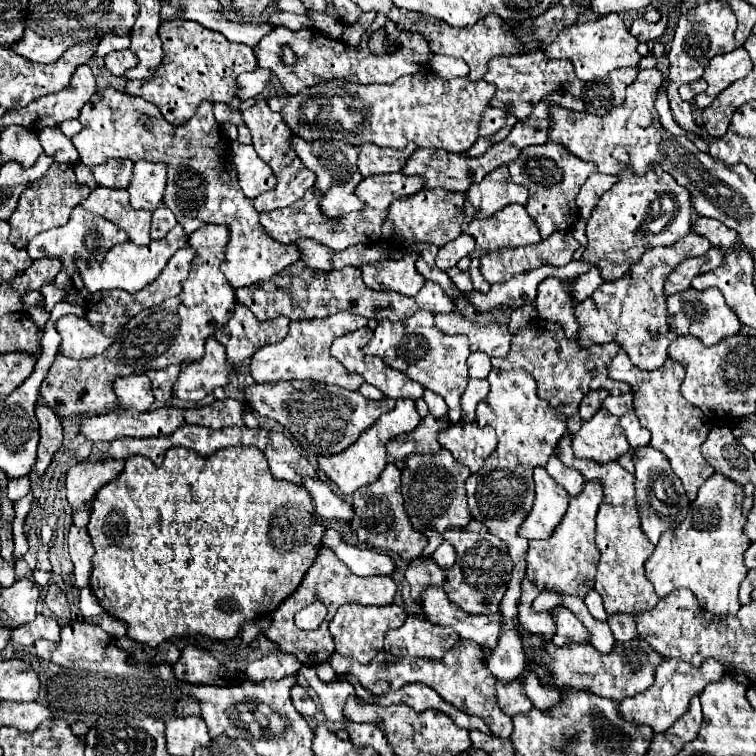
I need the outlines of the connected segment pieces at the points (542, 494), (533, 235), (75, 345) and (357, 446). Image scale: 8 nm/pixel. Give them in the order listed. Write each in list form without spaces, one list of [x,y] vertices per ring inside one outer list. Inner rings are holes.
[[[540,466],[534,470],[534,484],[534,506],[520,526],[520,536],[526,540],[544,540],[550,538],[552,530],[556,530],[560,524],[570,498],[568,492],[558,482],[552,482],[552,478],[548,478],[548,472]]]
[[[510,204],[484,220],[464,222],[462,232],[476,238],[476,250],[472,258],[482,258],[484,254],[504,248],[538,244],[542,240],[536,220],[530,218],[526,208],[520,204]]]
[[[76,314],[62,316],[56,322],[56,330],[62,336],[60,352],[70,358],[88,358],[102,354],[116,340],[116,336],[106,336],[100,326],[88,326],[88,320]]]
[[[396,400],[394,410],[386,412],[376,424],[372,424],[364,436],[360,436],[352,446],[348,446],[348,450],[342,450],[340,454],[332,454],[332,456],[318,456],[318,466],[326,472],[326,476],[338,484],[338,488],[344,494],[354,494],[358,488],[372,484],[378,480],[380,472],[386,466],[386,444],[388,440],[400,436],[400,434],[410,434],[418,424],[420,424],[420,414],[416,410],[414,400]]]

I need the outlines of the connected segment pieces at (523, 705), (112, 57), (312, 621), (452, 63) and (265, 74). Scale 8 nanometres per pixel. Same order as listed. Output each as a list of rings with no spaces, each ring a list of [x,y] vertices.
[[[514,680],[512,684],[504,686],[504,684],[496,684],[496,696],[498,696],[498,704],[500,710],[508,716],[516,716],[516,714],[526,714],[528,710],[532,710],[532,702],[526,698],[526,694],[520,690],[518,680]]]
[[[118,50],[118,52],[110,52],[104,56],[106,68],[114,74],[114,76],[124,76],[126,70],[134,68],[138,64],[138,58],[132,54],[132,50]]]
[[[312,602],[296,616],[296,626],[300,630],[316,630],[326,618],[326,606],[322,602]]]
[[[434,56],[430,62],[432,72],[442,78],[442,80],[452,80],[452,78],[466,78],[468,76],[468,66],[460,58],[448,58],[448,56]]]
[[[256,66],[256,70],[252,70],[252,72],[240,74],[240,78],[238,78],[240,92],[238,92],[238,96],[230,102],[230,106],[232,106],[232,108],[238,108],[240,102],[244,102],[244,100],[248,100],[248,98],[256,98],[256,96],[262,92],[262,88],[268,84],[270,76],[272,76],[272,72],[270,72],[270,70],[264,70],[262,66]]]

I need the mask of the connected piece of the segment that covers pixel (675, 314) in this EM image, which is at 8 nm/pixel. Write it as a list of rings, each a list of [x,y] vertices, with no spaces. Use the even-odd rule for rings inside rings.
[[[690,288],[668,298],[668,326],[676,334],[692,334],[706,346],[714,346],[722,338],[738,334],[742,322],[736,318],[736,312],[724,302],[724,294],[720,294],[720,290],[708,288],[704,292],[698,292]]]

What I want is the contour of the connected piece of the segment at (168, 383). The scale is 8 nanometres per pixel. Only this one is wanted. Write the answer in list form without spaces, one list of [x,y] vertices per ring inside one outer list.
[[[166,366],[162,370],[152,370],[152,372],[146,372],[152,380],[152,392],[154,392],[154,398],[160,400],[160,402],[166,402],[172,398],[172,386],[178,378],[178,372],[180,372],[180,366]]]

